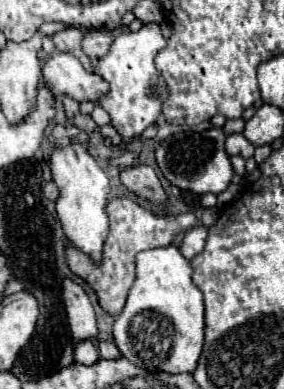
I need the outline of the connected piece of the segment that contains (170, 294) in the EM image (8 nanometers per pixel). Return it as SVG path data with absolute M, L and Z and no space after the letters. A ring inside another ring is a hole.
M156 247L136 255L136 279L130 287L124 311L114 321L114 341L120 353L146 371L194 373L204 345L204 301L200 289L192 283L192 265L180 247Z

